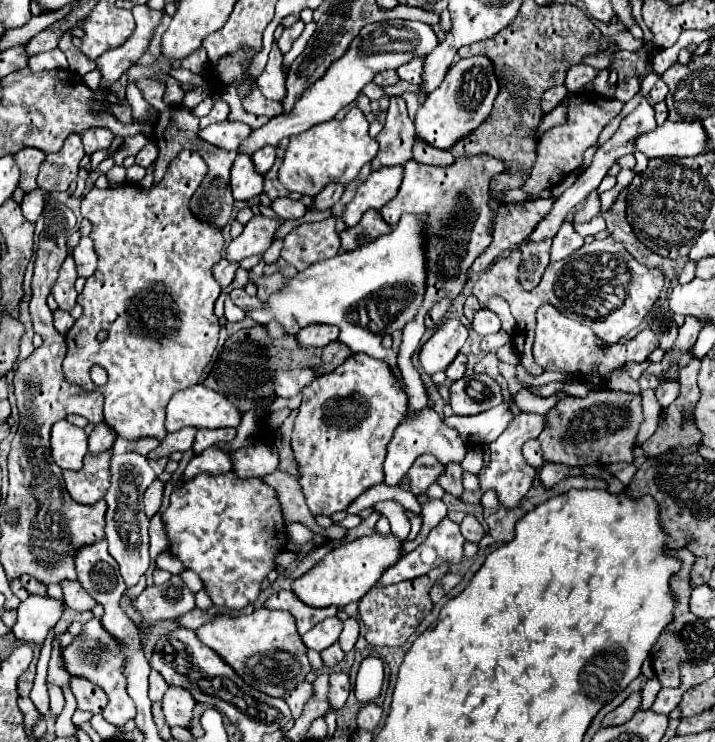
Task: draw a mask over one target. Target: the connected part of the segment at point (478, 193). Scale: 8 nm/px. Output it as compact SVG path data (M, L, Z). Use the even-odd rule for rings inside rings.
M472 156L472 158L458 158L452 166L438 168L438 166L426 166L414 160L408 160L404 164L404 178L400 184L398 194L380 208L382 220L388 222L392 228L400 222L400 216L406 212L412 214L424 214L426 216L426 260L428 260L428 272L426 272L426 292L424 302L418 308L418 314L414 320L408 322L404 328L400 352L398 352L398 368L402 372L404 384L408 392L408 412L414 416L420 408L426 406L428 396L426 388L420 380L418 370L412 364L412 354L420 344L420 338L424 334L424 316L426 312L442 298L454 300L468 280L468 270L474 264L474 260L490 246L492 242L492 208L488 204L488 182L492 176L506 172L506 164L494 156Z

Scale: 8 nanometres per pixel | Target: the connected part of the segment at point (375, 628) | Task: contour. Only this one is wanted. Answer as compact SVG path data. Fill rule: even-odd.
M438 566L430 570L430 574L424 574L422 578L390 584L386 588L370 590L358 604L360 610L360 620L364 624L364 638L372 646L402 646L418 628L422 618L432 610L432 600L428 596L430 588L438 578L442 578L450 566Z

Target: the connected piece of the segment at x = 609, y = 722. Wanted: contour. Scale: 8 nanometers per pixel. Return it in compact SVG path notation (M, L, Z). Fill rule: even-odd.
M640 692L630 694L616 710L612 710L610 714L606 714L602 726L620 726L620 724L628 722L630 716L640 708L640 702L642 702L642 694Z

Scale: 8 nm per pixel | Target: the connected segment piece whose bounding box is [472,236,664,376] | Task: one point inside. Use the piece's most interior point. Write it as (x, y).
(601, 285)

